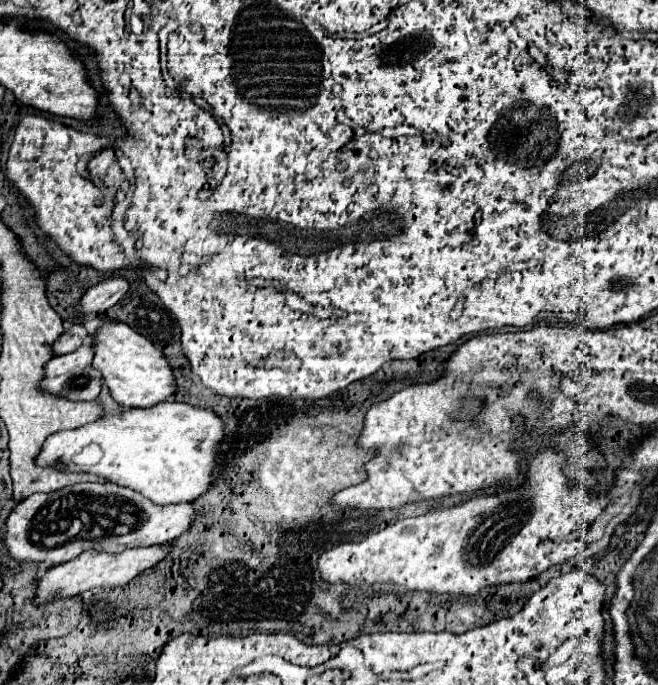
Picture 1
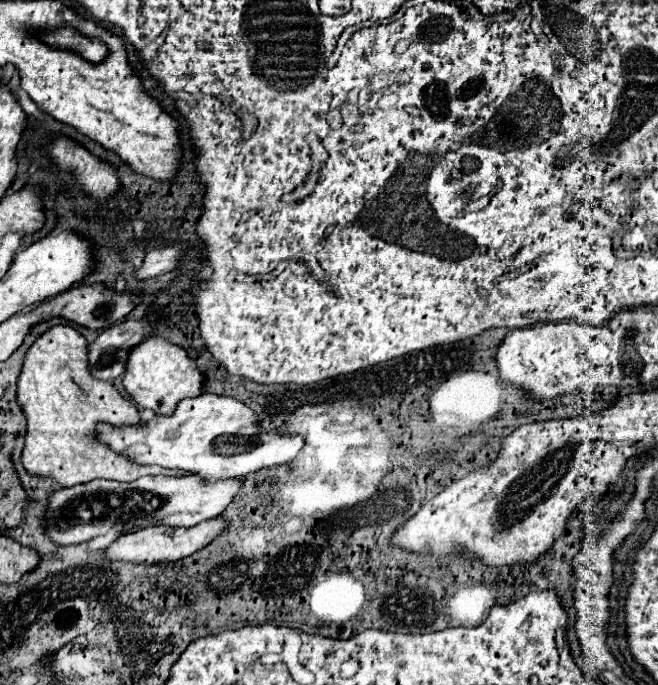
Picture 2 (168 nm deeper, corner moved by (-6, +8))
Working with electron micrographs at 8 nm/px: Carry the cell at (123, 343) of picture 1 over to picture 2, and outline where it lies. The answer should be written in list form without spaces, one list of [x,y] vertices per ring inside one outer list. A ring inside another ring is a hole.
[[[150,336],[136,348],[132,348],[128,356],[128,366],[124,372],[124,388],[132,396],[132,400],[142,406],[150,408],[156,414],[172,414],[180,400],[184,398],[196,398],[202,394],[204,388],[204,376],[198,370],[196,362],[188,358],[184,348],[160,338]]]

